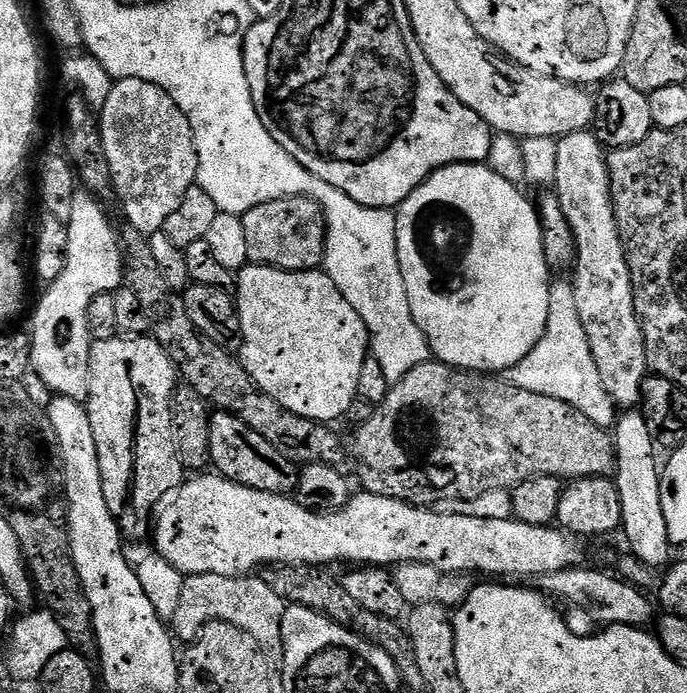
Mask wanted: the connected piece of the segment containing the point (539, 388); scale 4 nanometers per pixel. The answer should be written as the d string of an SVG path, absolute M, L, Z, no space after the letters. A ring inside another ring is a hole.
M553 279L551 286L546 330L542 334L538 346L534 346L534 350L530 350L530 354L526 354L526 358L522 358L522 362L518 362L513 368L508 369L506 379L508 383L518 386L522 390L530 390L530 394L546 394L546 398L558 398L569 402L592 400L595 398L596 392L598 393L598 377L594 367L594 354L590 350L586 330L582 330L582 318L578 314L578 306L574 303L574 290L567 279Z

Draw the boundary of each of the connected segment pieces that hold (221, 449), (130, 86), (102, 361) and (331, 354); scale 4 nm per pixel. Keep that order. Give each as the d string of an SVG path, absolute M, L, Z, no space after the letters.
M219 410L212 412L210 454L212 455L211 467L219 475L224 476L228 480L233 480L235 484L241 484L259 492L269 492L275 496L287 497L291 497L298 486L300 473L297 465L286 458L282 458L282 454L278 454L278 450L274 450L274 446L270 446L270 442L266 442L266 438L262 438L262 434L258 434L258 430L254 430L249 424L242 422L242 418L238 418L233 412L222 412Z
M142 78L115 81L102 111L98 123L104 161L112 171L112 188L120 195L124 216L136 232L159 233L166 218L182 206L186 190L196 184L198 150L190 122L166 90Z
M120 334L114 340L93 343L86 401L90 430L94 430L94 442L98 446L98 466L106 506L110 506L110 514L114 514L117 526L129 541L140 540L147 532L149 535L150 517L157 502L186 479L186 469L176 451L176 433L172 427L172 405L177 387L178 369L168 352L151 335Z
M249 263L236 276L234 295L244 335L238 359L246 374L286 412L321 422L340 420L352 400L357 399L358 374L362 374L362 362L369 359L370 341L366 322L362 322L358 310L346 302L328 273L323 270L287 272Z

